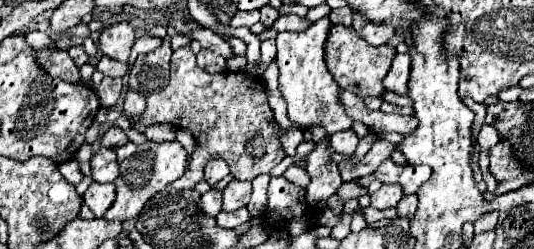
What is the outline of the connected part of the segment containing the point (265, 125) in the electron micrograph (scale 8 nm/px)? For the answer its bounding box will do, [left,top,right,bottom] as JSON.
[135,45,285,189]

